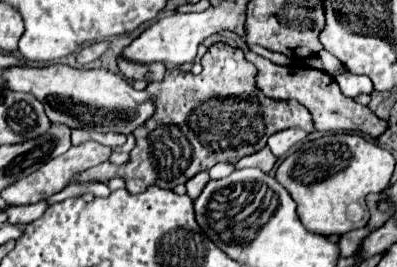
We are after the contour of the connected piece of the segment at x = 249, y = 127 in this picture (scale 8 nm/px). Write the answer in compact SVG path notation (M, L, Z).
M224 42L212 44L206 54L202 56L202 74L194 76L192 72L184 70L168 70L162 82L148 84L146 90L154 96L154 116L150 116L144 124L140 124L134 130L136 148L130 152L130 162L126 166L114 166L110 162L94 166L86 172L82 172L74 182L86 182L86 180L98 180L108 182L114 176L120 176L126 180L126 188L130 192L144 192L150 184L156 184L160 188L174 188L176 184L186 184L194 174L202 170L210 170L218 162L232 162L236 164L240 158L258 152L266 146L266 140L280 130L286 130L290 126L298 126L306 132L314 132L314 120L302 104L296 100L272 100L264 96L254 86L256 68L244 58L244 52L240 48L232 48Z

